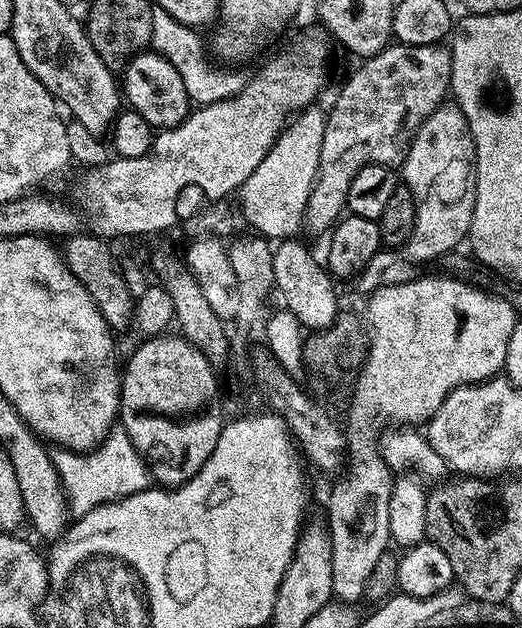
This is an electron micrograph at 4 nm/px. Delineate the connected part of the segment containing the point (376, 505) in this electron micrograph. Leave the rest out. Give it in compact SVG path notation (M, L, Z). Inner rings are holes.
M372 454L368 460L359 460L355 465L350 465L349 471L337 484L331 488L331 497L327 500L327 528L329 543L331 546L331 561L333 562L333 590L332 597L344 605L351 606L362 601L365 584L373 566L377 560L388 551L392 543L389 534L389 498L391 497L391 485L393 483L393 472L388 468L378 455Z

